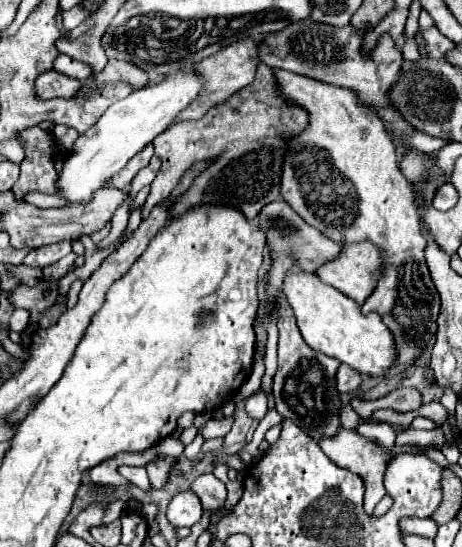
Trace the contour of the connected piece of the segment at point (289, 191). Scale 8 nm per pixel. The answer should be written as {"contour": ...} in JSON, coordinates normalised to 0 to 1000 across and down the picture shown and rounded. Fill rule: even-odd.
{"contour":[[[591,130],[604,152],[604,166],[660,196],[669,203],[669,229],[665,236],[630,254],[630,269],[617,283],[613,302],[613,327],[608,327],[608,360],[682,419],[703,426],[708,433],[721,433],[738,444],[768,444],[768,441],[803,441],[820,448],[833,466],[833,499],[825,503],[816,528],[807,539],[786,554],[781,569],[794,576],[803,569],[820,572],[829,590],[842,598],[855,620],[859,638],[859,664],[833,682],[833,686],[864,686],[881,678],[911,649],[916,642],[937,631],[942,609],[946,609],[946,576],[950,576],[950,543],[933,517],[929,492],[920,484],[916,455],[920,437],[907,422],[907,393],[894,375],[898,353],[894,338],[868,320],[859,305],[859,269],[846,258],[846,247],[838,243],[829,221],[816,210],[816,199],[807,192],[781,192],[773,170],[764,163],[712,155],[686,144],[652,141],[643,133]]]}

